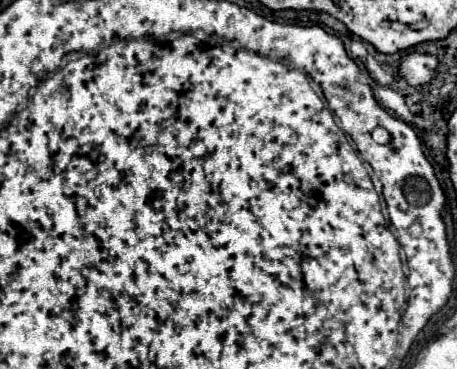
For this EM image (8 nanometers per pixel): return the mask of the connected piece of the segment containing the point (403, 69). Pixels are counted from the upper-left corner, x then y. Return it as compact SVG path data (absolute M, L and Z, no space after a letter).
M407 53L397 67L399 79L403 79L411 87L427 85L435 77L435 69L439 65L439 59L429 53Z

